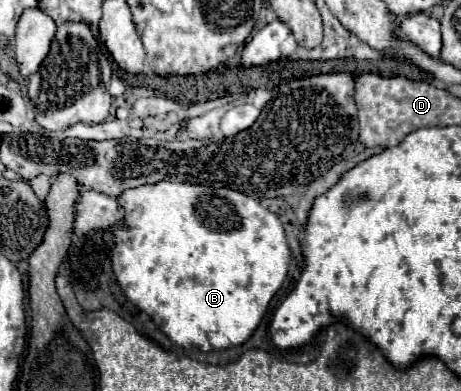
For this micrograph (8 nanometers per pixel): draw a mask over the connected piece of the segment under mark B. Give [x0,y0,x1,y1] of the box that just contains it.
[113,181,291,351]

